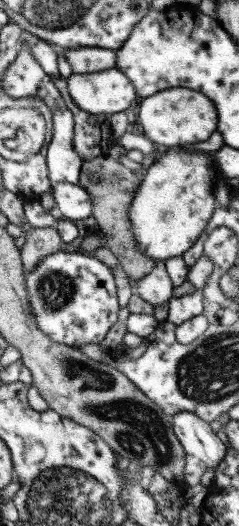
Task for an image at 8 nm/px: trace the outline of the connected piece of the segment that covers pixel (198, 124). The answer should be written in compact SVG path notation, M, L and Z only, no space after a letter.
M187 88L165 89L143 98L139 104L139 117L134 124L141 124L141 134L155 145L177 147L198 144L217 130L214 105L204 94Z

